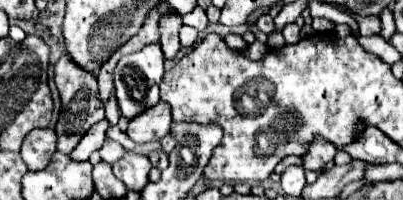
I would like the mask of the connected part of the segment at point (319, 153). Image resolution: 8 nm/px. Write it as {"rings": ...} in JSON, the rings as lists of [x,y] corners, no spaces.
{"rings":[[[314,137],[310,143],[310,149],[302,155],[302,167],[312,171],[322,171],[322,167],[334,159],[336,147],[330,145],[330,141],[322,141],[322,137]]]}

